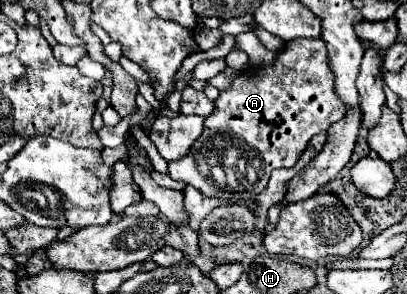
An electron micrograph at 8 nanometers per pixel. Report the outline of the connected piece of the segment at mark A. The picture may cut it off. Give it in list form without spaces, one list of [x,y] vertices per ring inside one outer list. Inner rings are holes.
[[[292,40],[284,46],[272,66],[248,68],[214,100],[212,114],[204,120],[200,138],[192,144],[190,154],[182,160],[168,162],[172,180],[198,188],[204,196],[234,202],[234,198],[256,198],[268,184],[272,170],[290,168],[298,162],[312,136],[328,130],[346,116],[346,106],[334,92],[334,74],[328,66],[326,44],[316,40]]]

